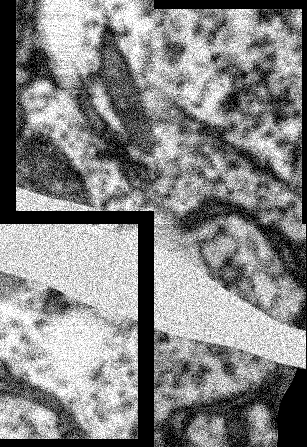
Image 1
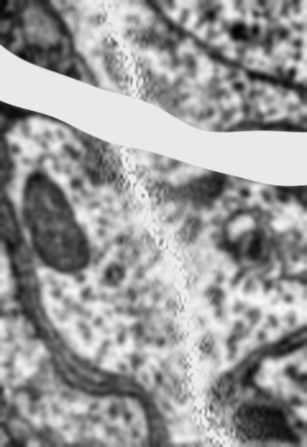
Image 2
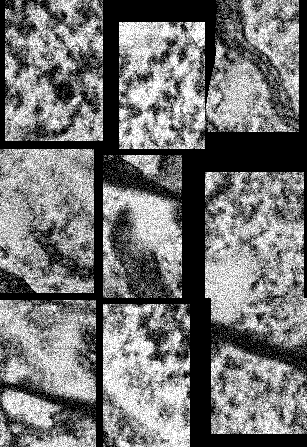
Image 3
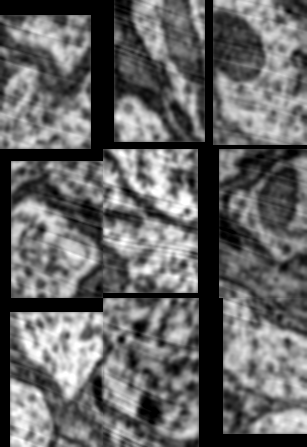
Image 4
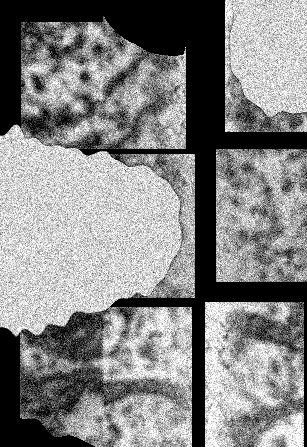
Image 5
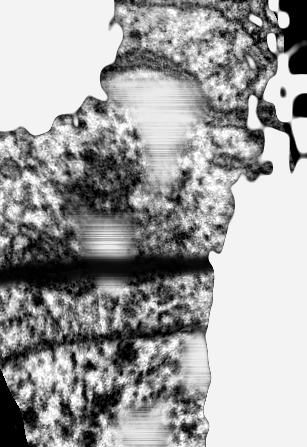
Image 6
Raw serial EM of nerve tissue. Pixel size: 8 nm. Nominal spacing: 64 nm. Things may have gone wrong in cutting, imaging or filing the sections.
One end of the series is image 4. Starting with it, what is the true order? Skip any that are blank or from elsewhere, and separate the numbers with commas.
4, 1, 2, 5, 3, 6

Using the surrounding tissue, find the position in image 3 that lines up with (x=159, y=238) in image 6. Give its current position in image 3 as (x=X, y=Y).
(x=272, y=411)

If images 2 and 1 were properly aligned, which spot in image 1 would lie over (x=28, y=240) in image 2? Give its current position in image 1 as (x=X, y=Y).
(x=20, y=174)

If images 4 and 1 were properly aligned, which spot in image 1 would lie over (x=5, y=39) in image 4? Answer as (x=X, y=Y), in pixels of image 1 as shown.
(x=142, y=180)

